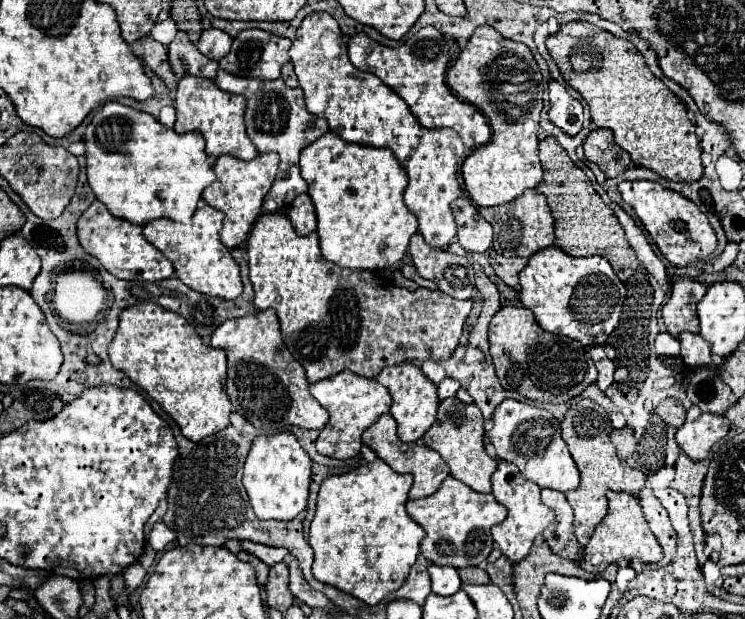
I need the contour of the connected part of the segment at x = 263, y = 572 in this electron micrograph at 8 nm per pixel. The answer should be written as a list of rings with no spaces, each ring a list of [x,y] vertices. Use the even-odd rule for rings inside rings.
[[[248,556],[246,560],[248,560],[248,562],[252,564],[252,568],[256,570],[256,578],[258,578],[258,582],[260,582],[260,586],[264,586],[264,584],[266,584],[266,576],[268,576],[268,566],[266,566],[262,560],[254,558],[254,556]]]

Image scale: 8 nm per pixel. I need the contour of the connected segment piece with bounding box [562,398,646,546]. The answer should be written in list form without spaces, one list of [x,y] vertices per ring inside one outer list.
[[[576,398],[572,402],[572,406],[568,408],[564,422],[562,422],[562,438],[566,440],[568,450],[570,450],[574,462],[580,470],[580,476],[582,476],[580,486],[576,490],[566,492],[566,500],[570,502],[570,506],[574,510],[574,532],[576,532],[580,546],[586,546],[594,528],[604,520],[606,508],[608,508],[608,500],[606,500],[608,490],[630,492],[636,496],[646,484],[644,472],[630,468],[626,462],[622,462],[616,456],[614,444],[608,438],[610,430],[612,430],[612,424],[610,424],[608,414],[596,402],[584,400],[584,398]]]

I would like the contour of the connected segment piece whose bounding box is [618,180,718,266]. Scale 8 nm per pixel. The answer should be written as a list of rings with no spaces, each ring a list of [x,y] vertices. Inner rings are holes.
[[[634,180],[618,184],[622,200],[628,202],[660,252],[670,260],[674,266],[688,266],[692,262],[706,260],[718,246],[716,232],[712,230],[704,212],[700,212],[692,200],[682,196],[680,192],[662,188],[658,182],[652,180]]]

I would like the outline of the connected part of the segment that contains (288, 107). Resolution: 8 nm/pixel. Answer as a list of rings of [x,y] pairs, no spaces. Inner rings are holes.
[[[260,80],[260,110],[246,110],[246,130],[258,152],[278,152],[280,172],[276,174],[276,180],[266,198],[274,200],[280,208],[288,208],[298,194],[308,192],[308,184],[300,176],[298,156],[304,146],[330,130],[326,120],[320,120],[306,110],[302,88],[288,88],[282,80]]]

